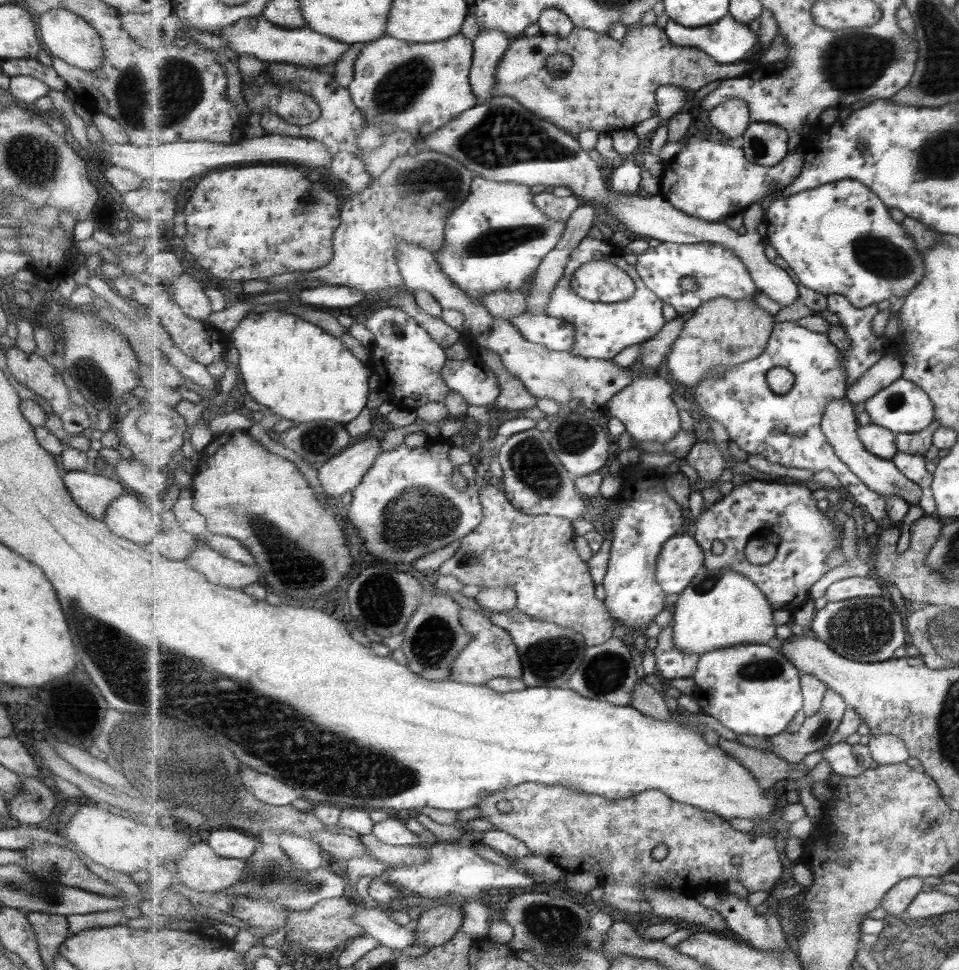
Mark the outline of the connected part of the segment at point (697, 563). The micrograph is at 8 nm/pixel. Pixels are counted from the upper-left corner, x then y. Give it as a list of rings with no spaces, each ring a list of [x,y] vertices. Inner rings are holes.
[[[693,534],[673,536],[661,549],[656,577],[668,594],[680,595],[705,567],[705,551]]]

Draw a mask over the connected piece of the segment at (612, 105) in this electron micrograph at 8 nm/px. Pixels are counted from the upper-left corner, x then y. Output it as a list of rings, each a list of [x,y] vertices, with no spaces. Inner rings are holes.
[[[638,25],[634,28],[628,29],[625,37],[622,41],[617,41],[611,36],[607,34],[601,34],[599,32],[595,32],[593,29],[589,30],[587,28],[579,28],[575,27],[575,30],[565,38],[559,38],[558,36],[553,36],[552,34],[545,34],[543,32],[539,32],[535,36],[527,37],[523,35],[518,38],[514,38],[512,41],[512,45],[509,47],[509,50],[506,52],[506,55],[500,61],[500,65],[497,71],[497,86],[496,91],[493,92],[494,97],[497,96],[509,96],[509,98],[515,98],[517,102],[521,105],[525,105],[529,110],[532,110],[536,113],[537,116],[556,124],[562,130],[566,130],[570,134],[576,136],[577,134],[581,134],[581,132],[585,132],[585,130],[596,130],[598,133],[601,132],[609,132],[611,133],[613,130],[617,130],[618,128],[629,128],[633,129],[637,124],[641,124],[641,122],[645,122],[645,120],[649,120],[649,118],[653,118],[653,116],[658,116],[658,102],[657,102],[657,94],[659,88],[661,86],[665,86],[667,84],[674,84],[679,88],[685,91],[698,91],[701,88],[705,88],[709,82],[717,82],[717,80],[725,81],[730,78],[741,78],[745,76],[753,68],[753,65],[749,62],[749,60],[744,60],[742,63],[737,64],[719,64],[712,56],[709,56],[709,53],[705,51],[695,48],[695,47],[683,47],[677,44],[673,44],[671,40],[669,40],[668,34],[664,28],[659,28],[659,26],[654,25]],[[562,52],[563,54],[568,54],[572,56],[572,70],[570,77],[563,80],[562,78],[558,78],[556,73],[551,72],[548,68],[548,58],[553,56],[554,54],[559,54]]]

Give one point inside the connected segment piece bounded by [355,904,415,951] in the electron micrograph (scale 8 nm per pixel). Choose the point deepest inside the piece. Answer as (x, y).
(379, 925)

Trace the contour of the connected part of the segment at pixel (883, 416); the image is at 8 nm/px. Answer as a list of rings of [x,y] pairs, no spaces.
[[[901,377],[897,382],[886,386],[877,394],[871,395],[864,408],[870,417],[870,423],[887,428],[895,434],[913,434],[925,430],[936,420],[936,405],[928,392],[921,385]]]

